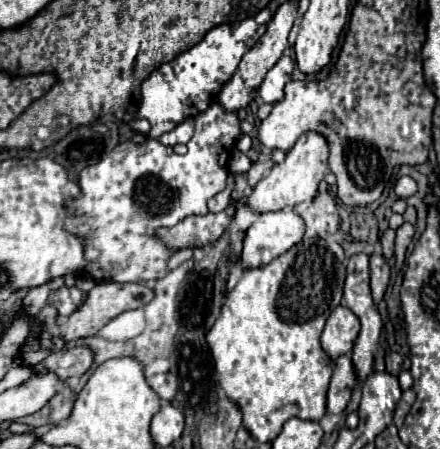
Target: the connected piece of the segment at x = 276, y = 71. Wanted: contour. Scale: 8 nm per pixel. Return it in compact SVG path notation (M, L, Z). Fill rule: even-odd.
M282 56L276 66L272 70L268 70L258 94L262 96L264 102L268 104L274 104L278 100L282 100L284 96L284 86L290 82L290 76L292 76L292 70L294 70L294 62L290 56Z

